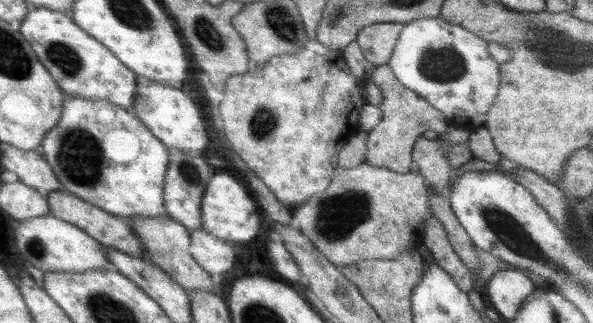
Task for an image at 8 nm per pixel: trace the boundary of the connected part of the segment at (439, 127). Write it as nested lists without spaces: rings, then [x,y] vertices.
[[[388,64],[376,66],[376,69],[371,73],[370,80],[382,92],[383,102],[377,106],[382,112],[382,119],[370,131],[358,131],[358,135],[354,135],[339,150],[339,167],[348,169],[367,163],[396,173],[417,170],[418,167],[411,158],[412,148],[417,137],[423,135],[426,139],[440,139],[451,127],[450,123],[441,111],[434,109],[428,101],[425,101],[423,97],[411,89],[404,87]]]

